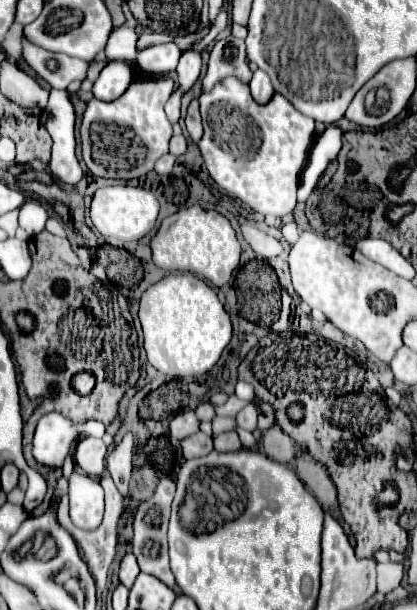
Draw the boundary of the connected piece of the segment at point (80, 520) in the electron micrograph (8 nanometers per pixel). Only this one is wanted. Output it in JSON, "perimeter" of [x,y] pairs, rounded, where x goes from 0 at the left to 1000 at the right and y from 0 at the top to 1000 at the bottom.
{"perimeter":[[[173,774],[163,784],[168,849],[187,866],[225,869],[249,843],[249,803],[240,790],[211,777]]]}

